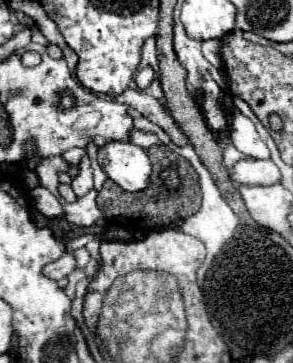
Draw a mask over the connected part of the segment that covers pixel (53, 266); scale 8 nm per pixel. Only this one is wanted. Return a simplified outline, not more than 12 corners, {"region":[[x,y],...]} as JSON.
{"region":[[74,254],[44,266],[48,278],[60,280],[76,268]]}

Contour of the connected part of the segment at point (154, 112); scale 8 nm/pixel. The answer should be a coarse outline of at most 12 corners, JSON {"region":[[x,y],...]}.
{"region":[[126,90],[112,100],[136,108],[170,136],[176,146],[188,138],[166,106],[148,94]]}

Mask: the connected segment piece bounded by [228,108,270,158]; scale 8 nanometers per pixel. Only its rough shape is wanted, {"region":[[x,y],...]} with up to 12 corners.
{"region":[[238,108],[230,120],[230,142],[250,158],[270,158],[256,126]]}

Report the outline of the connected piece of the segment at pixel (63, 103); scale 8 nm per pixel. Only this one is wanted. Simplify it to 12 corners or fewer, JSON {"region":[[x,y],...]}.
{"region":[[70,90],[58,92],[60,110],[76,106],[74,94]]}

